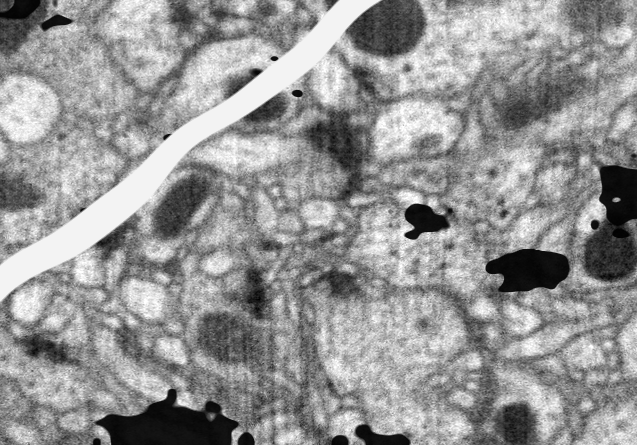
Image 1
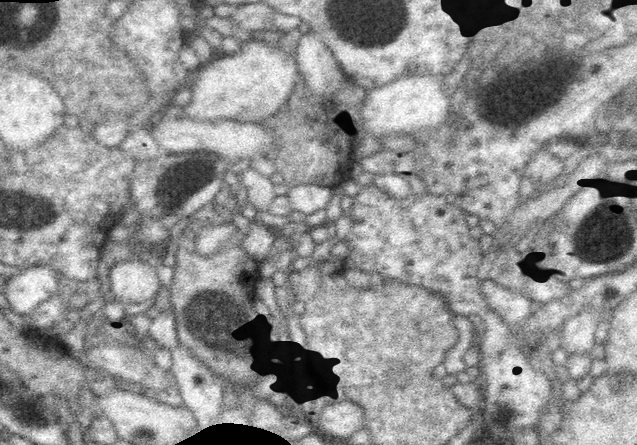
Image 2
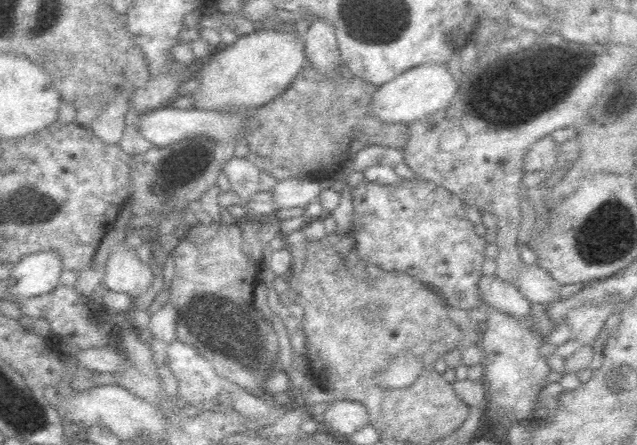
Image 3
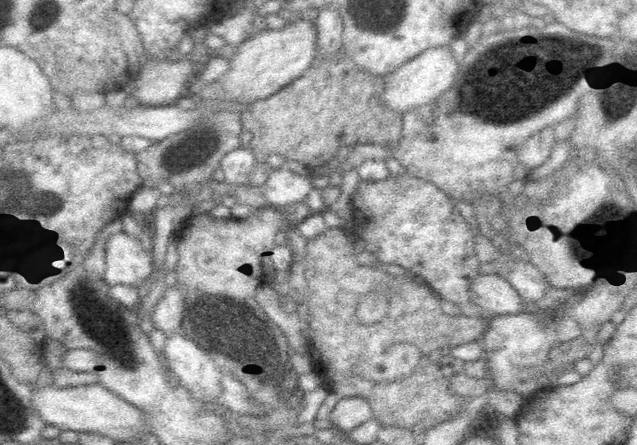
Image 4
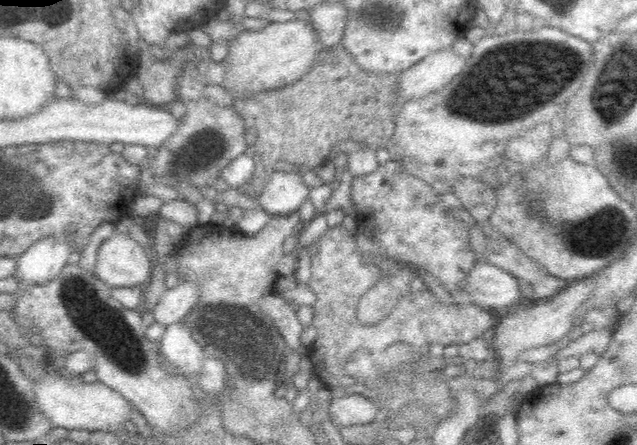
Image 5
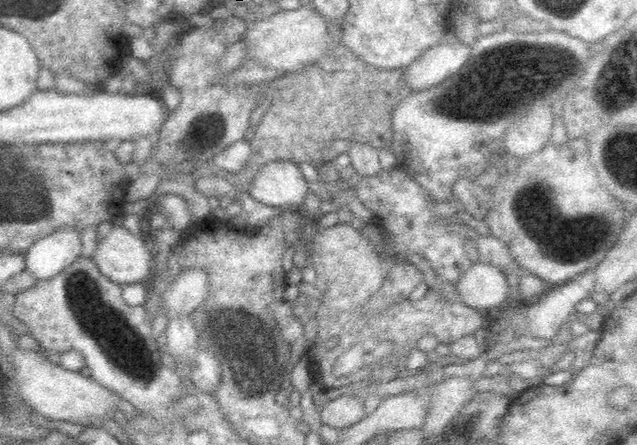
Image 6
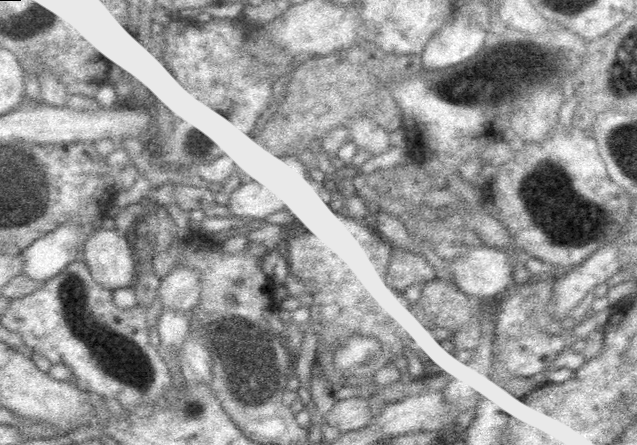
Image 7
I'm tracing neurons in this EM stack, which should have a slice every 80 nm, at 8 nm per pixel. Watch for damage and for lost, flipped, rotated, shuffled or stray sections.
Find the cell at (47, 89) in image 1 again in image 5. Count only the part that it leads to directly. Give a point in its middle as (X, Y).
(14, 80)

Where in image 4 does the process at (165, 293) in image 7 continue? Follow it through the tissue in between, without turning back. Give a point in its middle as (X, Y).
(167, 317)

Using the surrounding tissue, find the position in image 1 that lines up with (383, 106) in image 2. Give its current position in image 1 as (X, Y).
(396, 118)

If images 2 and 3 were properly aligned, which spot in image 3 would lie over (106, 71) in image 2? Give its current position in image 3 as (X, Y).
(106, 68)

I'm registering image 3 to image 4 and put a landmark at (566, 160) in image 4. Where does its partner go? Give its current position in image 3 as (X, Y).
(567, 162)

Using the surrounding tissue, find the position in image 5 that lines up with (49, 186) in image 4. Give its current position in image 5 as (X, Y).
(43, 191)

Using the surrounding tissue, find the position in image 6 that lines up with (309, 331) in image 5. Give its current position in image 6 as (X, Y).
(308, 335)

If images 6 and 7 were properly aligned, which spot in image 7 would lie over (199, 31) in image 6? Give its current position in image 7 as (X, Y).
(206, 31)

